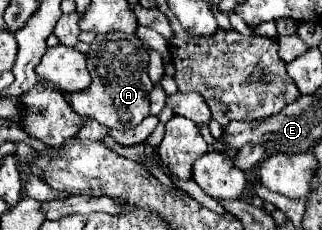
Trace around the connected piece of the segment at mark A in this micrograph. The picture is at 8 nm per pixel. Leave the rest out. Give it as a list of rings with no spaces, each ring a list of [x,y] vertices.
[[[109,32],[97,34],[87,52],[87,70],[91,74],[91,86],[85,92],[75,92],[71,96],[71,108],[83,116],[101,122],[107,128],[131,130],[143,118],[149,116],[149,92],[153,88],[147,76],[149,54],[135,34]]]

